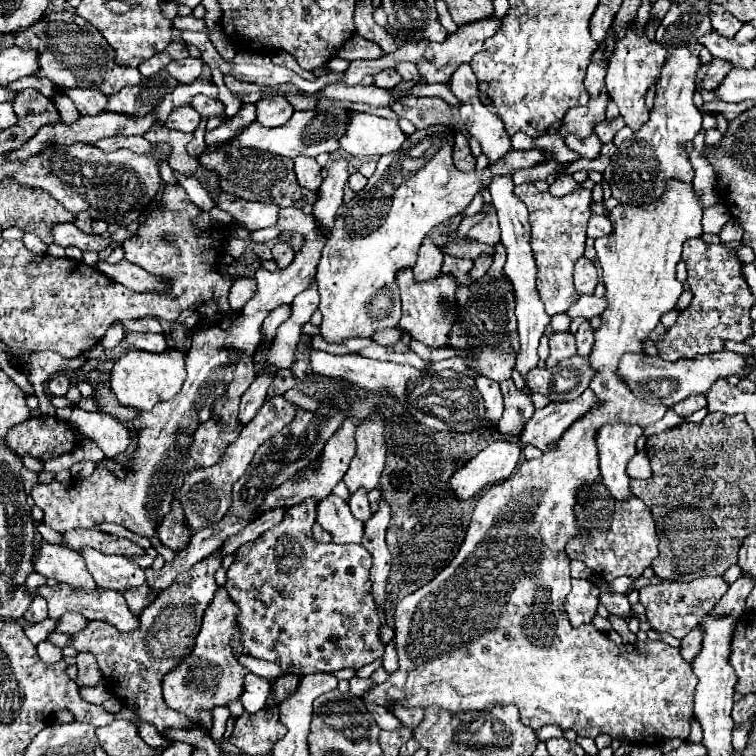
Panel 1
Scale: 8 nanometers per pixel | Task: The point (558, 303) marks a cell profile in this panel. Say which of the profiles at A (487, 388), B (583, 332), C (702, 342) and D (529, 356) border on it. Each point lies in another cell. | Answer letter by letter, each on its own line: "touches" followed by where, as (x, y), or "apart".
A: apart
B: apart
C: apart
D: touches (532, 251)

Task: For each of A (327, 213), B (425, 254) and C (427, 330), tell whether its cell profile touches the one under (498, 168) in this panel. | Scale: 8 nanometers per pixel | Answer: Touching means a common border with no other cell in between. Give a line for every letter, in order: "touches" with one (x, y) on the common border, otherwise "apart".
A: touches (333, 223)
B: touches (418, 251)
C: touches (395, 282)

